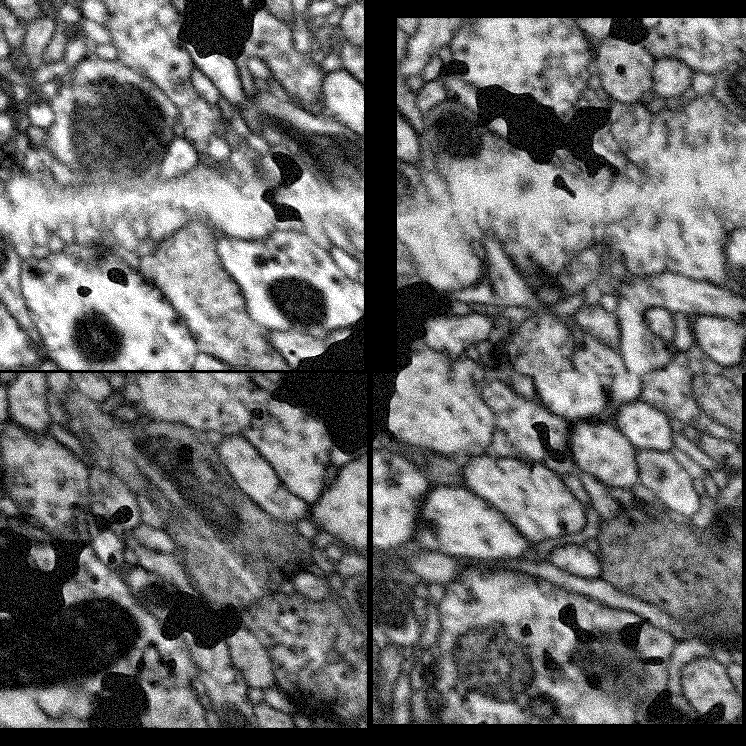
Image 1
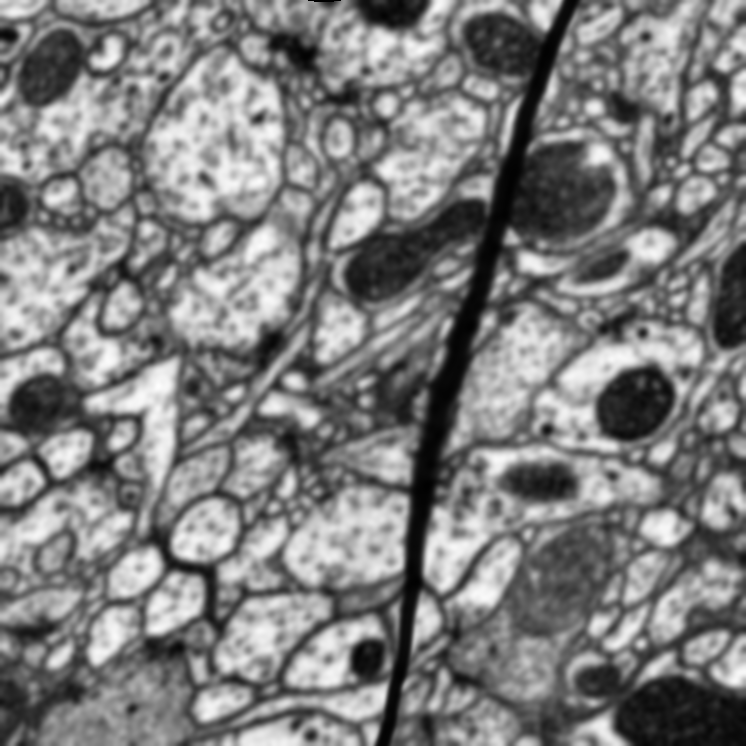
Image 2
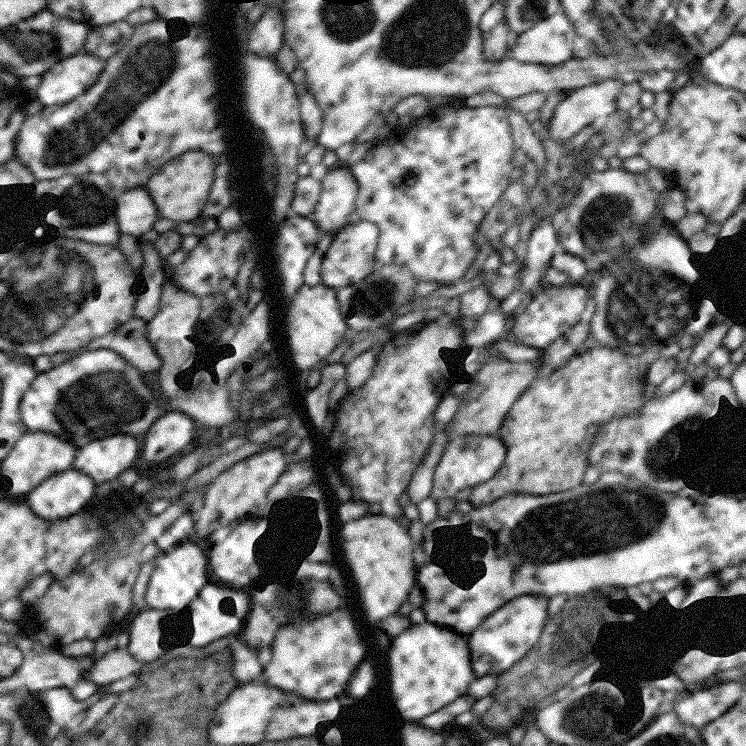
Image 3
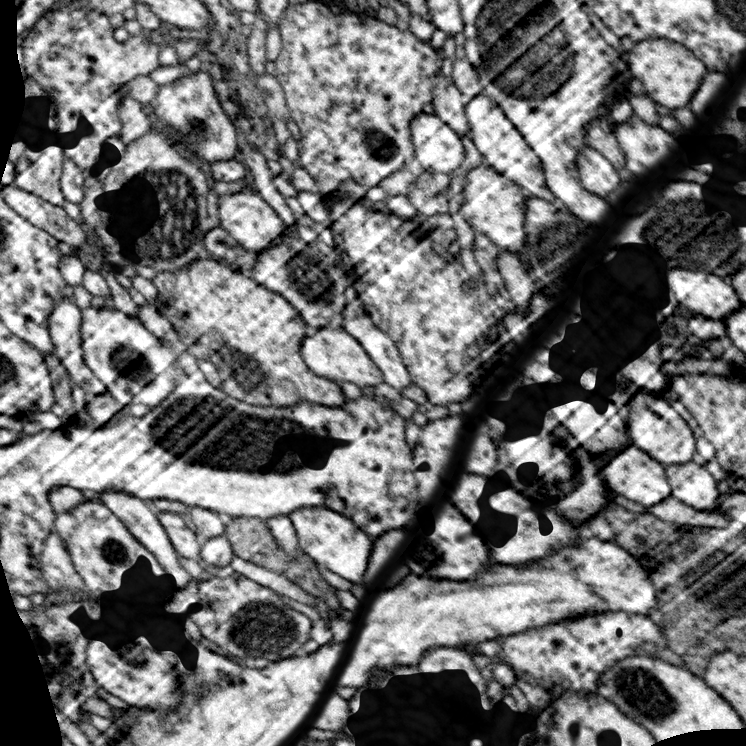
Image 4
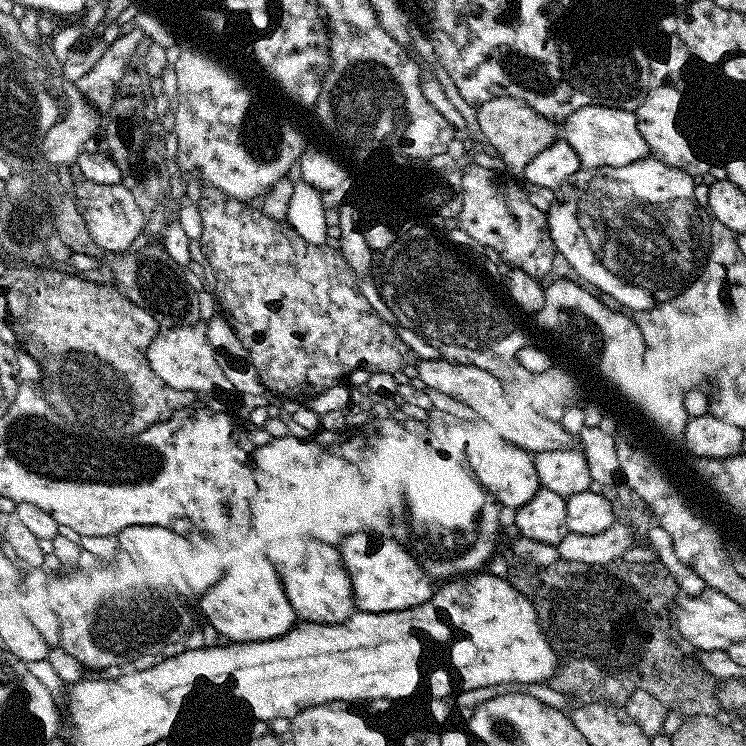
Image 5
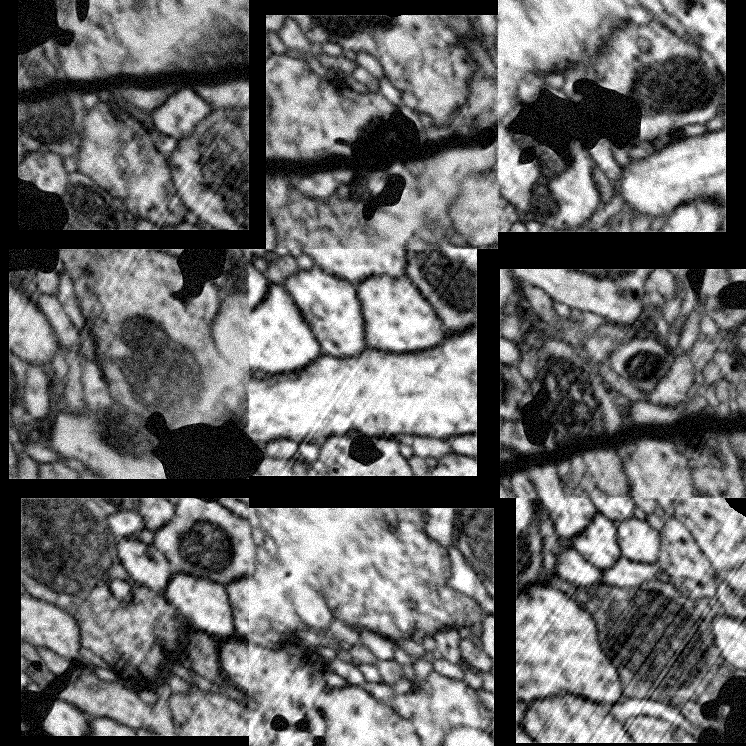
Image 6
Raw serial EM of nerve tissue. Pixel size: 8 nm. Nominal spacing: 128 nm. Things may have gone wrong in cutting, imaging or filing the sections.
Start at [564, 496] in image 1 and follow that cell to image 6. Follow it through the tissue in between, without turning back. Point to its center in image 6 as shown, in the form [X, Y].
[397, 319]

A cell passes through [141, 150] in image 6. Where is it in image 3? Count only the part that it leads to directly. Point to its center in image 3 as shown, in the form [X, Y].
[209, 268]

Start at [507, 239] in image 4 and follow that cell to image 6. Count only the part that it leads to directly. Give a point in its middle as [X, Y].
[484, 217]

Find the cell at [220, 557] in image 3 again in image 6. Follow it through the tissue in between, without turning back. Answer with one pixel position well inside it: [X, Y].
[64, 729]

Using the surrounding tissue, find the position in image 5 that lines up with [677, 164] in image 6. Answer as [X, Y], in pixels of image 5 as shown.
[150, 689]

